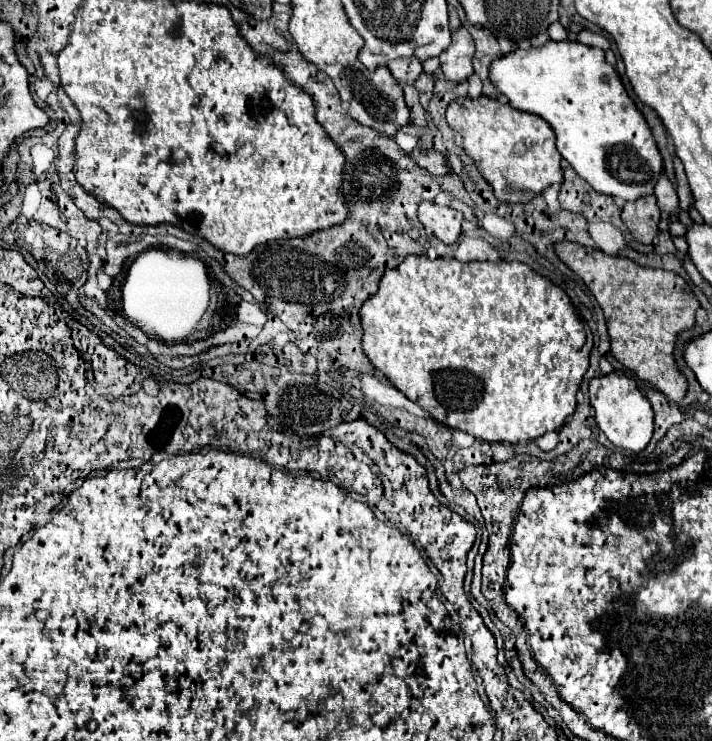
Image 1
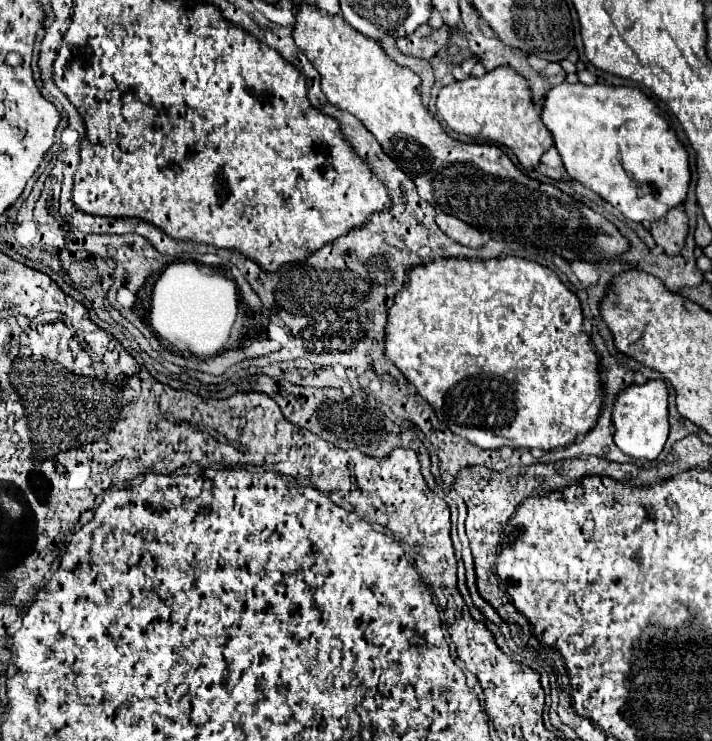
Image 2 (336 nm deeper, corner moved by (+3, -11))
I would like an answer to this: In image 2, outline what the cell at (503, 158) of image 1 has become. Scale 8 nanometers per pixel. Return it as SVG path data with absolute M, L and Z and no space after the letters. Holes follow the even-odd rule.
M498 66L484 76L468 76L446 84L436 100L436 108L444 122L458 134L474 136L474 140L500 142L508 146L524 168L540 164L540 156L554 144L550 130L542 124L528 90L528 80L514 68Z

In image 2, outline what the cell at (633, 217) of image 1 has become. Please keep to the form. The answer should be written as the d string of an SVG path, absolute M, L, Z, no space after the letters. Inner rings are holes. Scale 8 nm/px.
M674 208L670 210L664 218L652 222L650 234L654 236L656 244L664 248L668 256L680 254L680 250L686 244L686 234L688 234L688 216L684 210Z

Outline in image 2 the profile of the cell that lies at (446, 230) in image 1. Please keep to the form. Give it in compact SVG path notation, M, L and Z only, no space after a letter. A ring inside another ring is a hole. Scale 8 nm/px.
M438 214L436 216L436 224L440 226L440 230L450 236L452 240L464 244L464 246L470 246L470 248L480 248L484 242L482 242L482 234L476 232L476 228L464 224L462 220L454 218L454 216L448 216L448 214Z

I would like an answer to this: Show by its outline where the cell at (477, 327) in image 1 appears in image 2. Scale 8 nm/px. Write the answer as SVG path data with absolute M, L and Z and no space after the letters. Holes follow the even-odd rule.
M508 256L502 260L466 260L466 258L448 258L424 266L416 266L410 272L408 284L396 294L394 306L388 312L388 326L386 326L386 356L402 370L408 382L416 388L434 410L436 416L452 428L454 434L468 438L478 448L540 448L540 450L554 450L572 444L580 434L590 432L596 426L600 416L600 360L594 348L590 346L588 332L582 326L582 308L578 296L568 290L560 278L546 266L540 266L532 260Z

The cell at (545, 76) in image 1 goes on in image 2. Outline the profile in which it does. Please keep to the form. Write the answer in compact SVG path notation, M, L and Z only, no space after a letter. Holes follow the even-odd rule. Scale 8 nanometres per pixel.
M562 82L546 94L540 112L542 122L554 136L554 146L558 148L568 174L582 186L590 188L606 202L610 202L628 220L634 222L660 220L668 210L676 208L686 200L690 186L688 152L684 144L678 140L676 130L670 128L664 112L640 88L606 86L606 84L586 86L580 82L576 84Z

